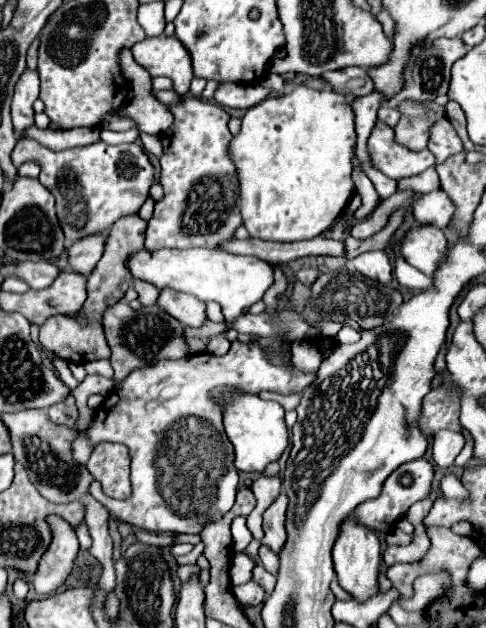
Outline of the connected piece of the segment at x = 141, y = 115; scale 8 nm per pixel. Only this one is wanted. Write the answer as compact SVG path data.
M130 52L122 54L122 72L132 88L132 98L124 106L128 118L132 118L138 124L140 132L154 136L166 132L166 128L172 126L174 116L166 104L154 100L154 94L150 92L152 76L132 58Z

